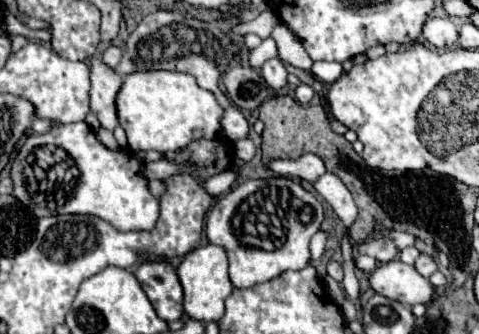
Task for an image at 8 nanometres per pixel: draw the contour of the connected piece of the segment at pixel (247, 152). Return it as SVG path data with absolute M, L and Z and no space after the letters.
M249 137L237 141L237 143L235 143L235 153L237 153L237 157L239 157L241 161L245 161L245 163L251 161L253 155L255 155L255 145L253 145L253 141L251 141Z

